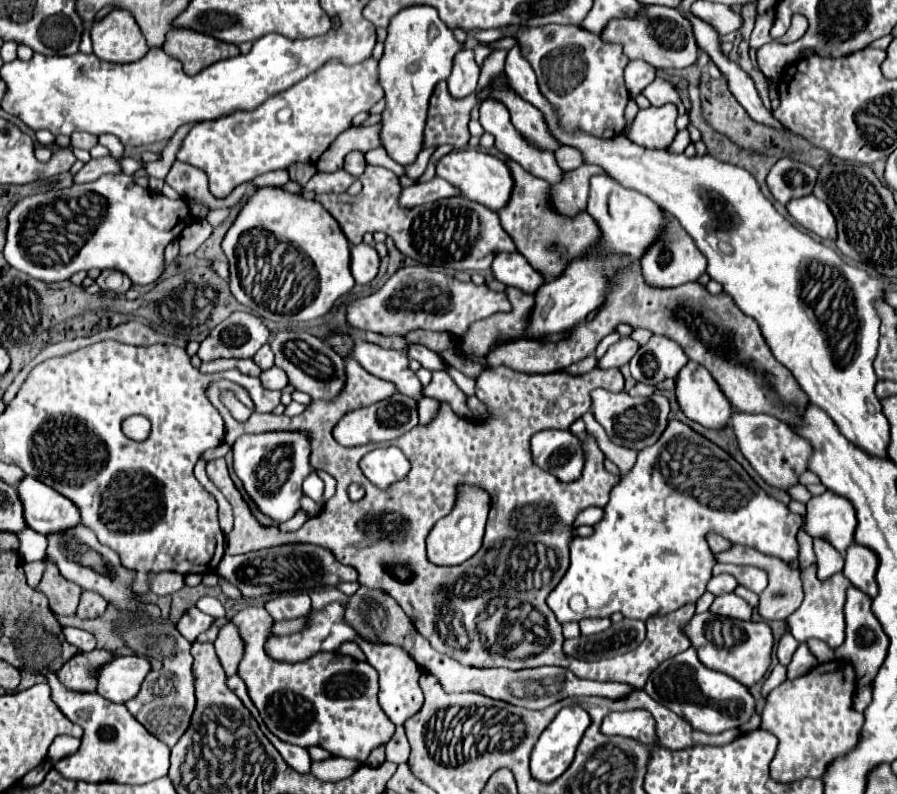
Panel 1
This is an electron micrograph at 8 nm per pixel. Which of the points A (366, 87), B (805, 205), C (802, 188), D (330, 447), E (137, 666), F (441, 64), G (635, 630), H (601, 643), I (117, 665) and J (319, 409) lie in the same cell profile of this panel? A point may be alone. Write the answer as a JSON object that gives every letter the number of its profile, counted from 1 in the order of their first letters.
{"A":1,"B":2,"C":3,"D":4,"E":5,"F":6,"G":7,"H":7,"I":5,"J":4}

